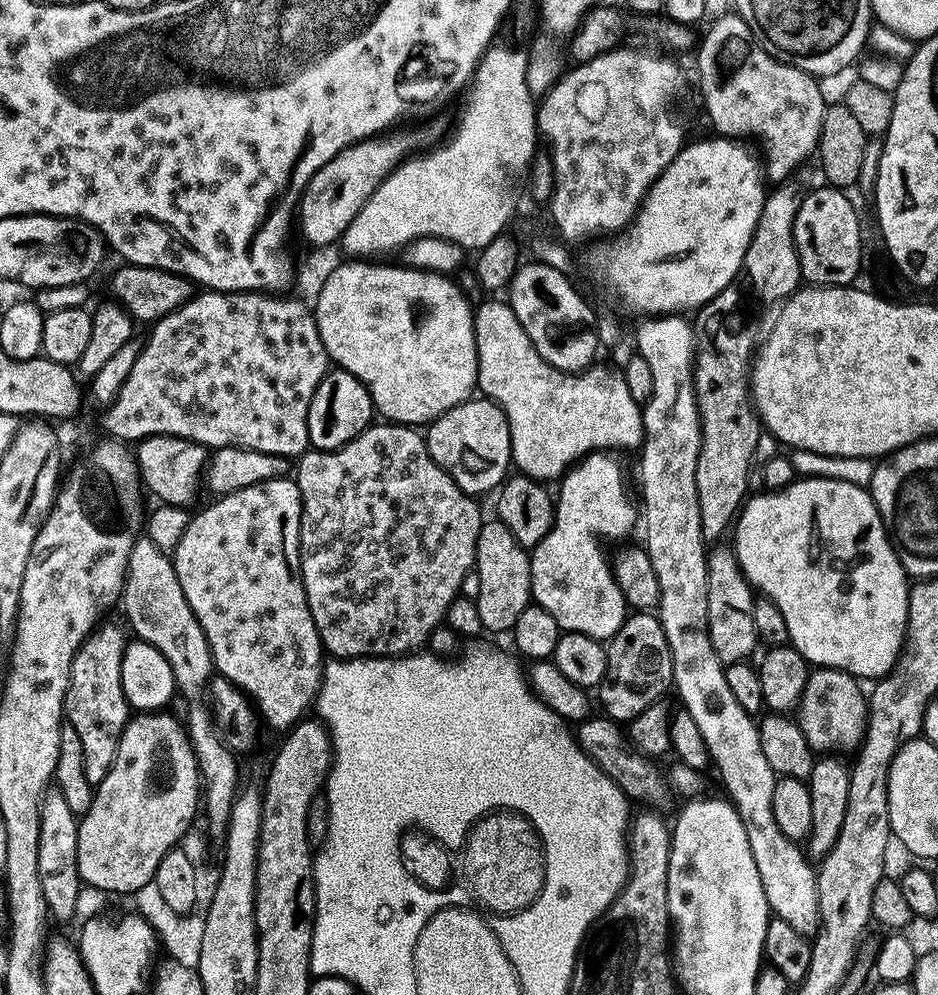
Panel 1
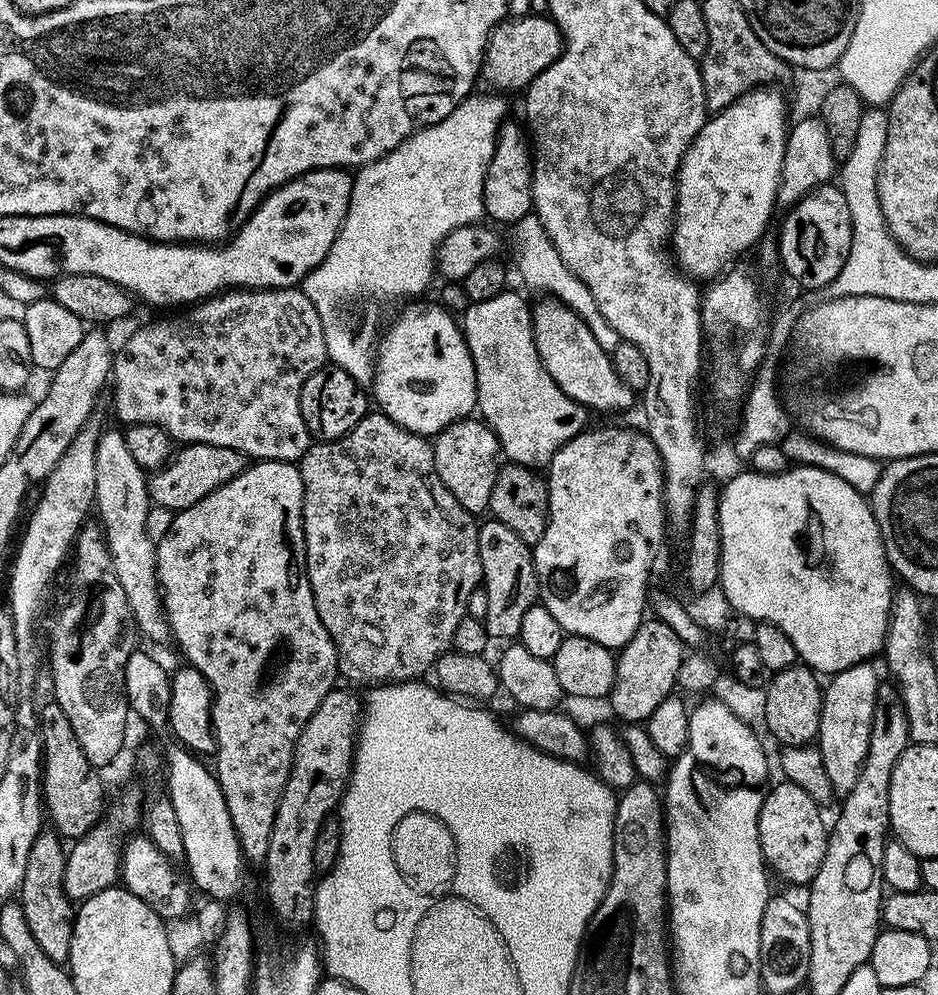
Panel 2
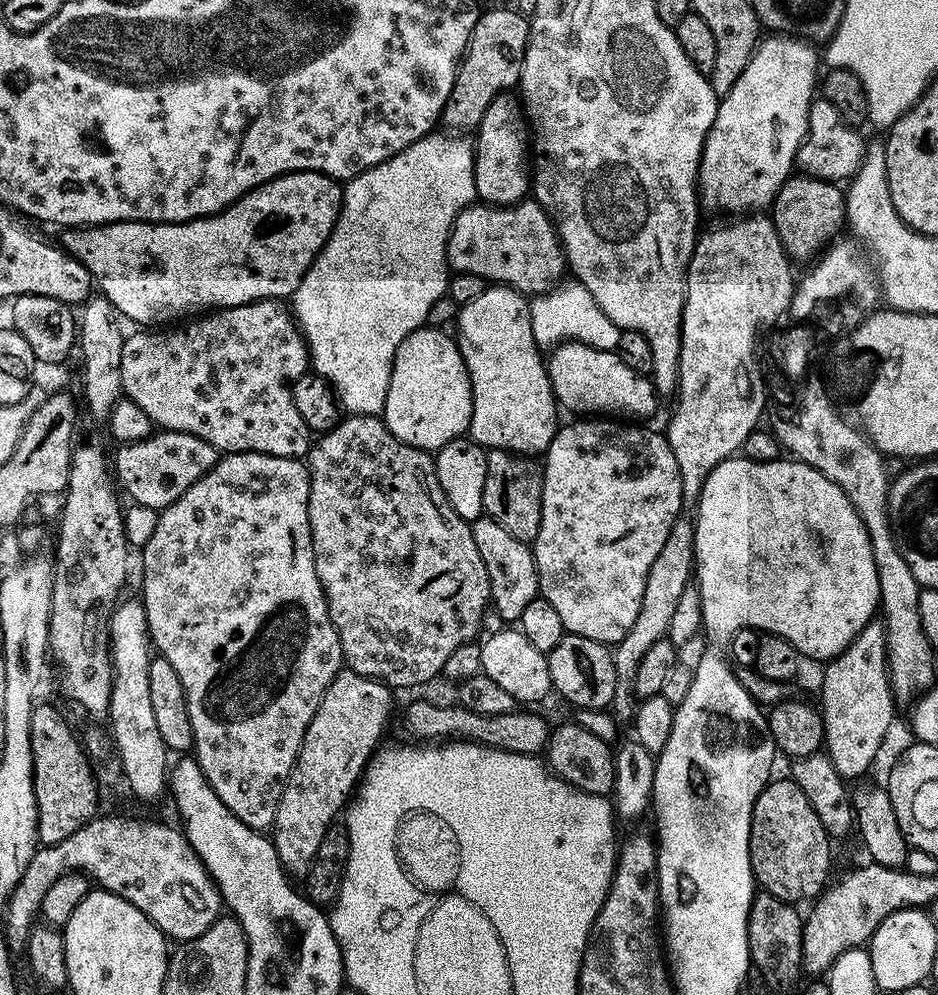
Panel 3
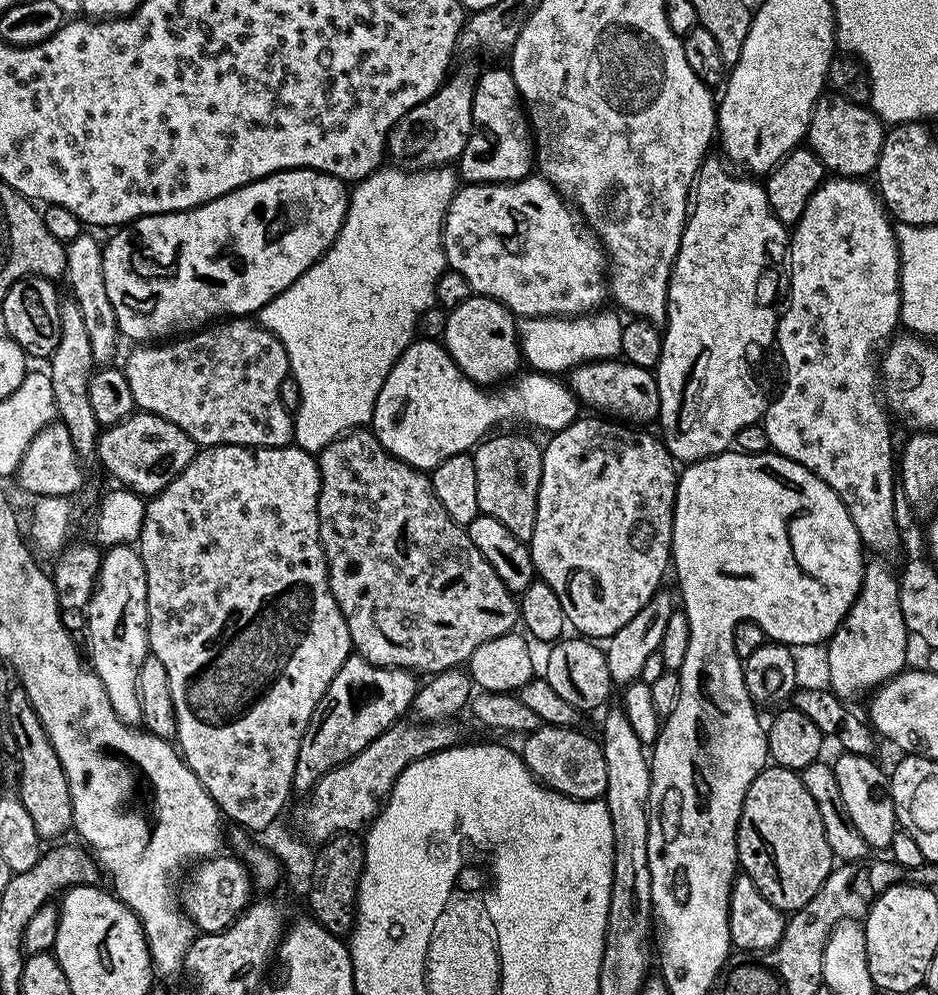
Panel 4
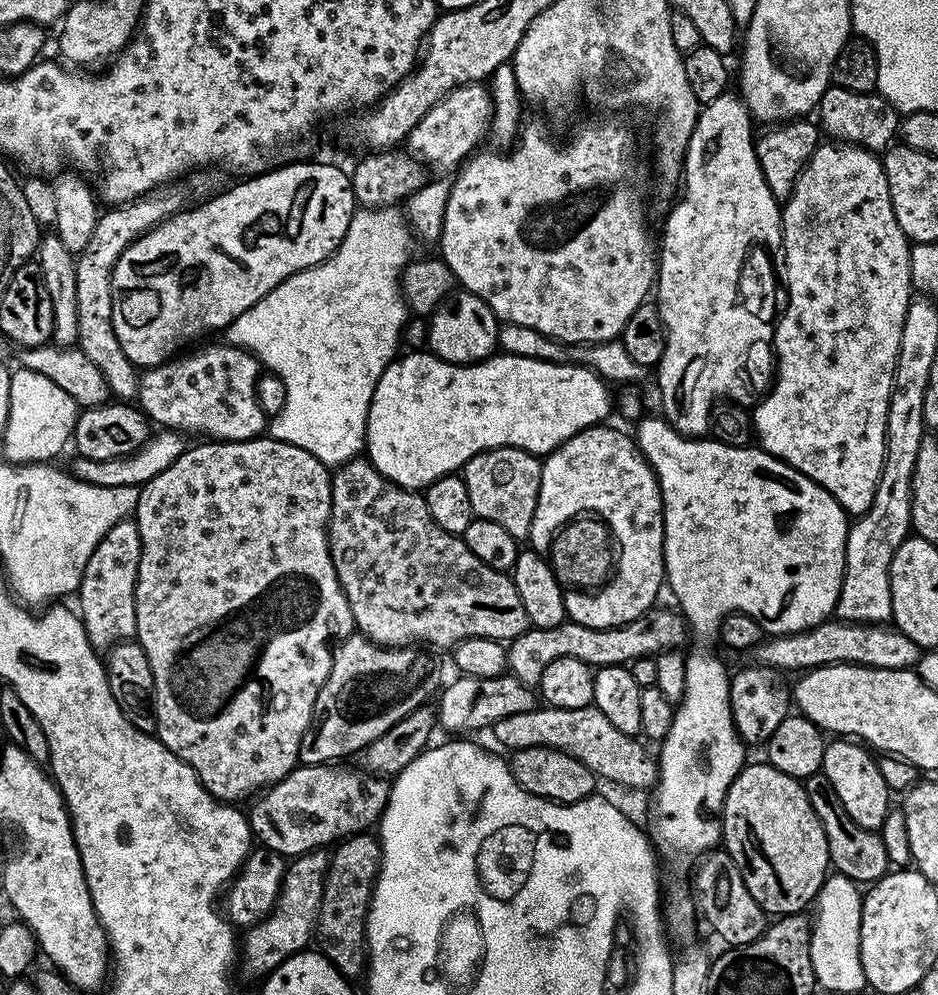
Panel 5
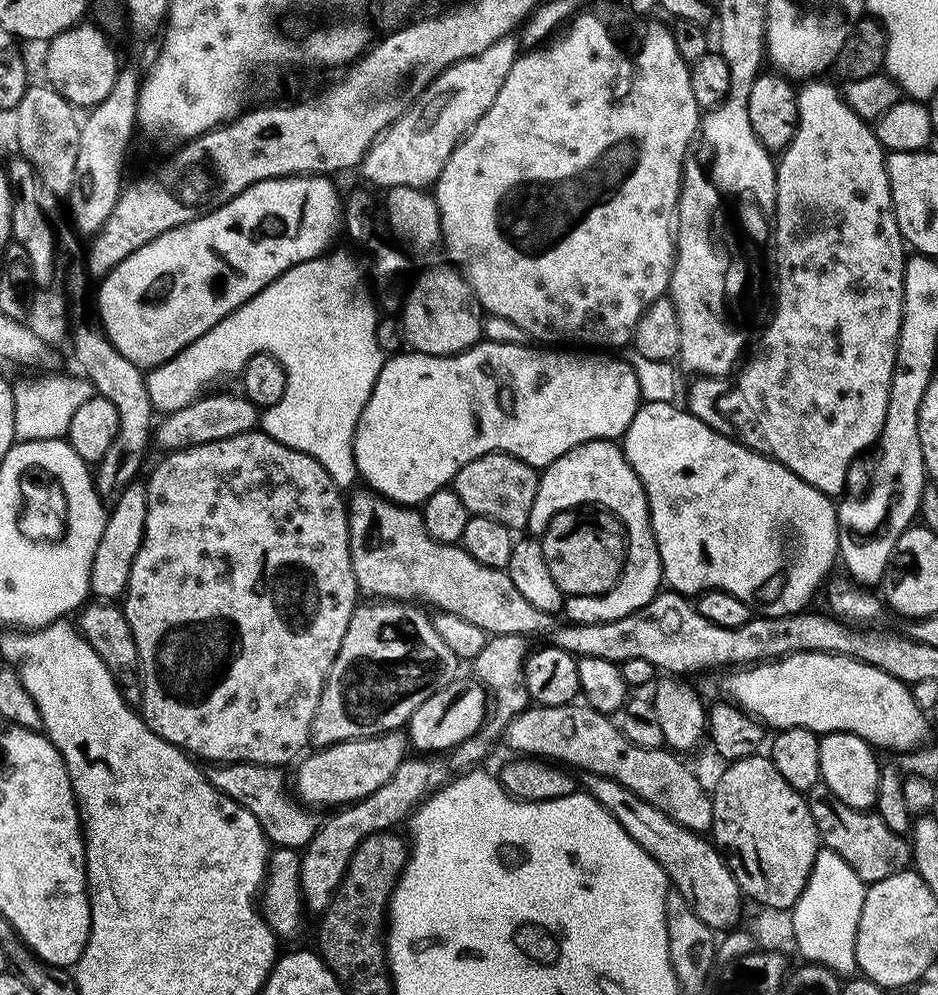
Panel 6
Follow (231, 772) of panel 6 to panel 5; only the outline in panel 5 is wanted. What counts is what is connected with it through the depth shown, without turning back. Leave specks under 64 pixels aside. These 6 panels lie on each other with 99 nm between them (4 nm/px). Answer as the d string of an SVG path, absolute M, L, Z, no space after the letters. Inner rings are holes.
M335 763L300 764L290 774L286 774L286 778L259 793L251 801L252 809L247 809L246 812L248 827L252 829L255 839L279 856L295 858L307 852L327 849L347 837L355 836L357 832L368 832L371 824L379 816L381 819L385 815L390 791L389 781L360 768L359 772L356 768L344 767L348 766L337 766Z

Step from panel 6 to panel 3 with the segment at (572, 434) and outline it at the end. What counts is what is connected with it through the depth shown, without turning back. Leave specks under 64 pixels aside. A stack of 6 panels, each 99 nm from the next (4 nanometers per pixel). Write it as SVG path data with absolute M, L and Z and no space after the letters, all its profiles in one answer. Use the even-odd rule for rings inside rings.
M425 326L412 332L398 346L392 363L390 386L386 390L386 402L382 419L394 438L423 452L435 453L452 440L459 440L469 431L472 423L472 387L464 359L453 337L439 327Z

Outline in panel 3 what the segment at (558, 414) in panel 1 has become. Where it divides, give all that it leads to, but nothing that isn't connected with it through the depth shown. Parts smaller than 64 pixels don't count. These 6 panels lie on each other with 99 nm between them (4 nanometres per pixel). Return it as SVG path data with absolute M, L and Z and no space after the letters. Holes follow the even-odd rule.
M507 284L485 287L484 292L474 298L474 302L459 305L455 328L454 339L464 359L472 387L471 439L485 449L504 448L508 452L519 452L521 456L536 458L547 452L558 431L558 403L552 392L545 357L532 337L525 293L509 288Z

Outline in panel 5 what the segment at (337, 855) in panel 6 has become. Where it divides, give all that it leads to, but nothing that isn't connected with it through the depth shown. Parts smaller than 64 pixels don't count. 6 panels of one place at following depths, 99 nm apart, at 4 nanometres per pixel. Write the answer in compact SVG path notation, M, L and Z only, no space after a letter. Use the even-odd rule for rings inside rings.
M324 850L307 852L295 857L285 867L284 881L272 912L266 919L253 924L242 936L242 968L252 976L267 977L288 956L305 951L313 943L316 919L324 893L324 879L328 873L329 853Z

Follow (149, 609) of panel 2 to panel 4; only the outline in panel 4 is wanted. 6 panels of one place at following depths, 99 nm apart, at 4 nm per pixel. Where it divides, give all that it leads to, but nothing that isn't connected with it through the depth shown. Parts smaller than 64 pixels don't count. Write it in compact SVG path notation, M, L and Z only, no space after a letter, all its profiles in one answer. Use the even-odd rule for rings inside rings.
M90 234L78 235L65 249L67 254L66 281L72 286L72 298L79 303L79 310L82 311L82 318L85 319L86 331L89 333L91 356L93 363L98 366L106 366L113 363L118 342L120 342L119 324L117 315L114 314L113 303L110 302L109 294L106 291L104 254L101 241L97 241Z

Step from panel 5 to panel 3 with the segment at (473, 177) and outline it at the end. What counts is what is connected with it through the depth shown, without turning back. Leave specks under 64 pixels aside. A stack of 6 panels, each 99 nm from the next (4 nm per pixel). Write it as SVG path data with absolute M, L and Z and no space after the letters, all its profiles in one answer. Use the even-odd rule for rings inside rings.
M525 198L519 204L511 206L493 206L487 202L476 202L462 209L456 221L452 223L452 233L448 236L448 263L456 272L478 274L485 282L491 282L493 285L507 284L509 288L525 294L539 294L547 292L550 288L555 288L557 284L561 283L563 276L560 275L566 272L564 249L560 246L560 237L556 235L556 228L553 226L551 218L548 217L548 213L544 211L543 206L536 203L535 199L532 198Z

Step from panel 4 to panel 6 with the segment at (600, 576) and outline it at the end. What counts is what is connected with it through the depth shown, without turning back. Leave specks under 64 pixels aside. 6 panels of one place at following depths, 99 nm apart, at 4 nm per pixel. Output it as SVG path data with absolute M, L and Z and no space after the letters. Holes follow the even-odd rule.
M591 440L582 446L574 446L574 450L550 462L547 468L540 472L538 494L534 494L534 506L530 510L527 531L533 537L540 538L556 514L568 509L579 509L581 506L599 506L601 509L612 512L624 524L627 536L627 556L617 584L610 591L601 596L568 596L564 601L563 615L568 615L565 617L574 624L601 624L614 622L618 618L626 618L626 614L634 614L634 610L642 610L642 606L646 606L646 602L653 600L657 592L661 591L664 584L664 567L662 558L658 554L658 542L654 538L648 495L638 474L634 474L623 447L617 441Z

